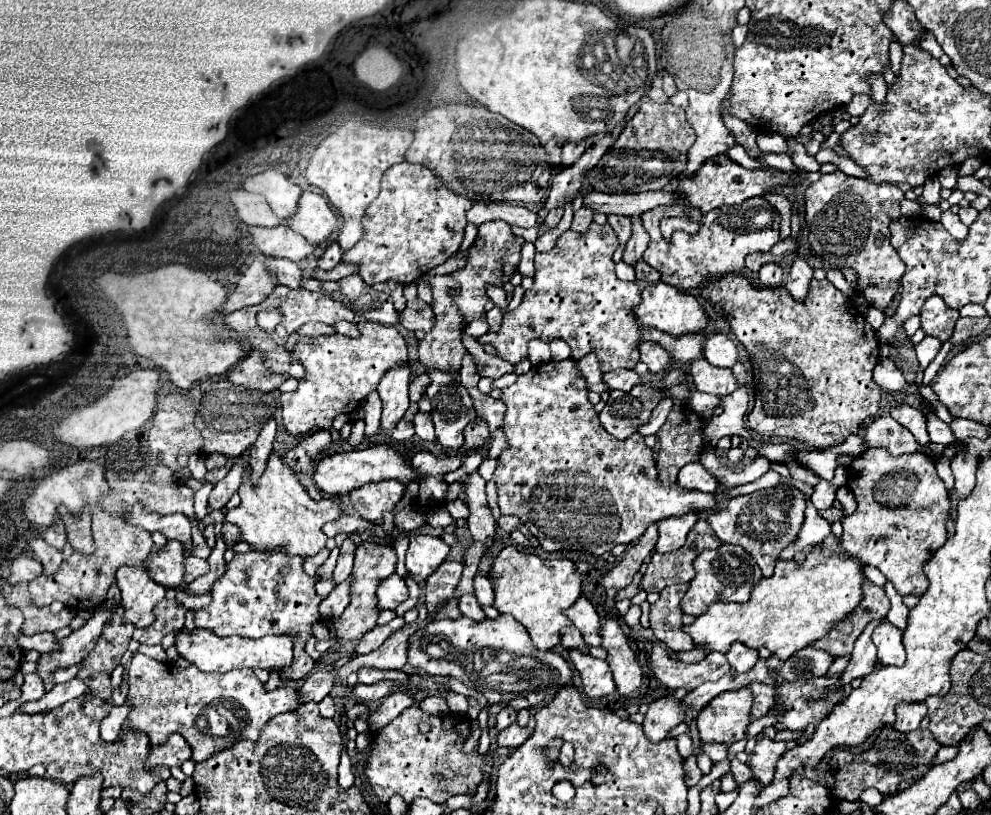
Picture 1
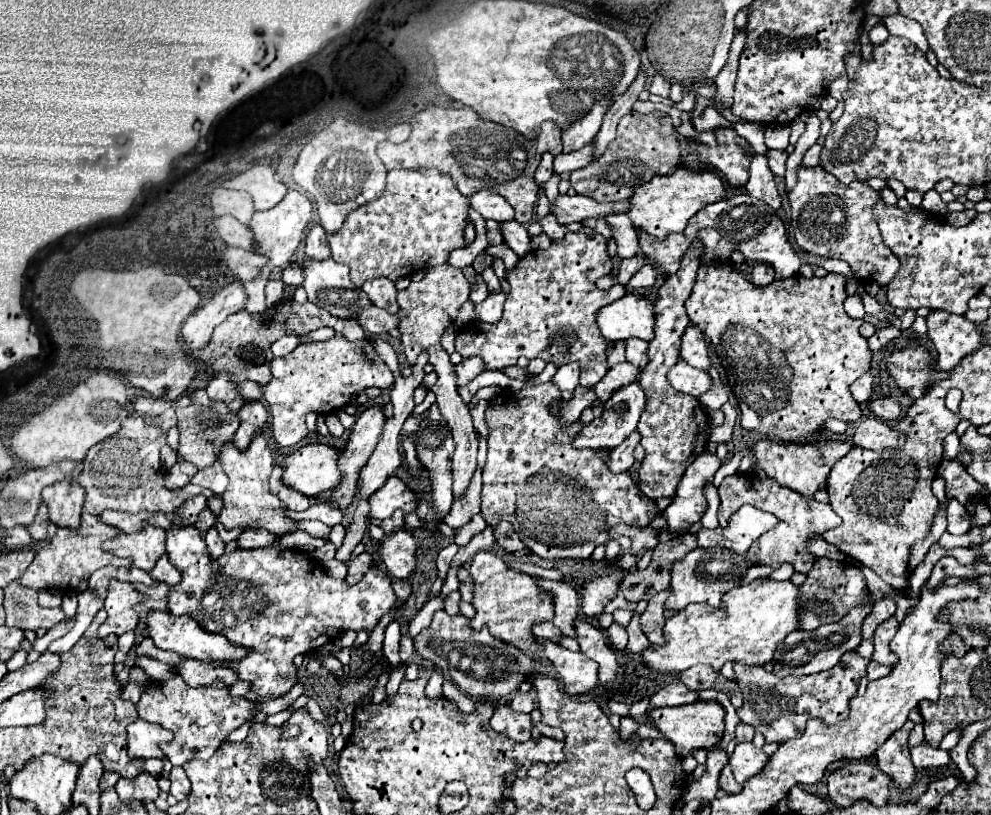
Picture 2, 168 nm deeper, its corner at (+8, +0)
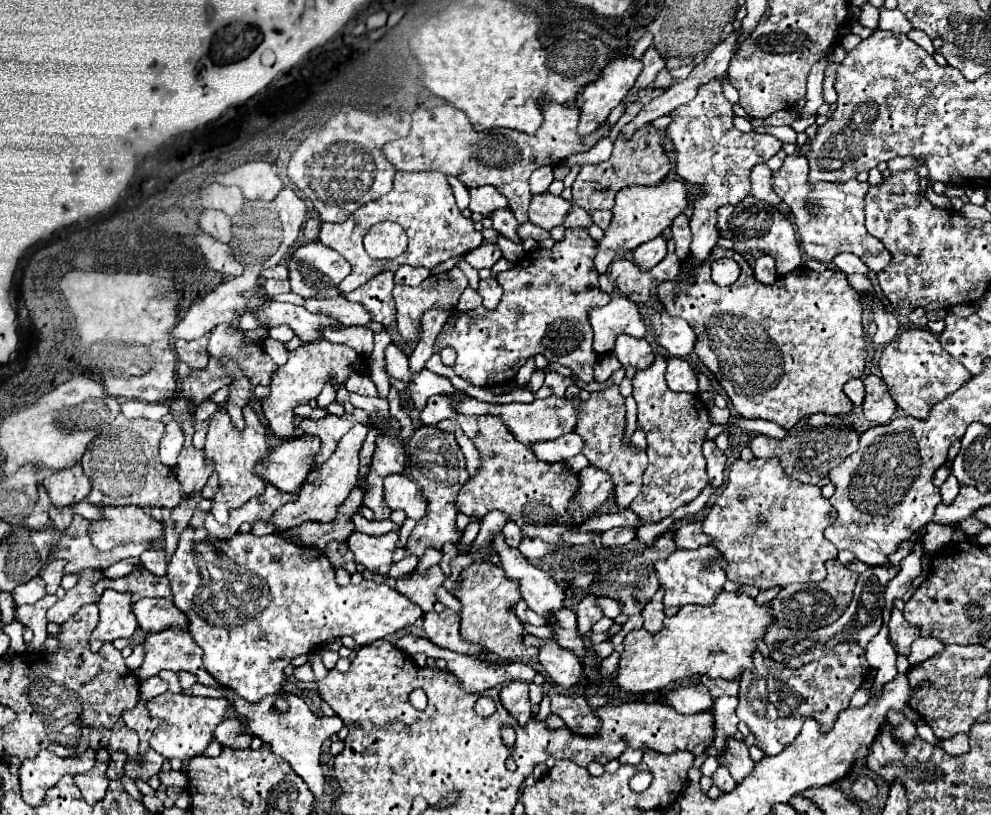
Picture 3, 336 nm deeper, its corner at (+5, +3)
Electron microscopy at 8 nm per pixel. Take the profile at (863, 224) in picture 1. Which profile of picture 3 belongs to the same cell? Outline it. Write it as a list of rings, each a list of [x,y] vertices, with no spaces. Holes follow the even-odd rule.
[[[800,153],[788,155],[784,159],[784,165],[772,173],[772,189],[774,193],[790,207],[794,215],[794,223],[800,235],[802,249],[808,257],[830,263],[838,253],[854,253],[858,255],[870,271],[878,273],[882,267],[890,263],[890,253],[878,239],[874,239],[866,227],[864,227],[864,215],[862,215],[862,203],[864,195],[868,191],[868,183],[860,183],[856,179],[850,179],[846,183],[818,183],[810,187],[806,183],[806,157]]]

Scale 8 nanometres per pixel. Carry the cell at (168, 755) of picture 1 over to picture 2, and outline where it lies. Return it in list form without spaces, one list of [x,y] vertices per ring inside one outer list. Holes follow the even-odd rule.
[[[141,718],[127,726],[127,734],[127,752],[131,758],[165,758],[159,744],[173,740],[171,730],[159,724],[147,724]]]

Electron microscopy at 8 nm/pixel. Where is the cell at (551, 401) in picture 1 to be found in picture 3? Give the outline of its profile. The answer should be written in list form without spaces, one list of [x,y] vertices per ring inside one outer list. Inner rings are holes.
[[[490,415],[478,417],[478,437],[474,437],[472,443],[480,453],[480,469],[458,493],[456,509],[460,513],[482,519],[492,509],[504,511],[526,537],[540,537],[556,547],[562,545],[566,531],[576,533],[578,527],[570,525],[568,505],[578,489],[578,477],[572,475],[564,463],[538,463],[530,447],[516,441],[504,423]]]

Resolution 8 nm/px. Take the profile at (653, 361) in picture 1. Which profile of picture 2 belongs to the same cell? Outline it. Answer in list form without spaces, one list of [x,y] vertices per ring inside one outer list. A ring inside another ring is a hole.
[[[629,338],[627,340],[627,362],[631,362],[633,366],[637,366],[639,370],[647,366],[649,356],[647,356],[647,342],[637,340],[637,338]]]

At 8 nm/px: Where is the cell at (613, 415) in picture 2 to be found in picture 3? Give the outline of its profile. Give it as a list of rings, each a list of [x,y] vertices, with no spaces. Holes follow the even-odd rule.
[[[568,433],[568,435],[558,437],[556,441],[530,443],[530,449],[536,455],[536,459],[544,463],[558,463],[558,461],[578,455],[582,451],[582,439],[578,439],[578,435],[574,433]]]

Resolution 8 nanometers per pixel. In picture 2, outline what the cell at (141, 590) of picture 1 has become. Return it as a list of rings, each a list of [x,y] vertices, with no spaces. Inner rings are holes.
[[[111,580],[109,584],[109,594],[105,598],[105,610],[107,610],[107,620],[99,628],[99,638],[105,638],[109,634],[121,636],[123,632],[135,630],[139,616],[135,612],[135,604],[143,602],[143,594],[133,588],[129,582],[121,580]]]

